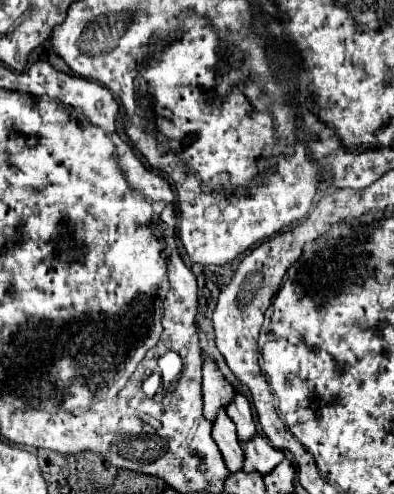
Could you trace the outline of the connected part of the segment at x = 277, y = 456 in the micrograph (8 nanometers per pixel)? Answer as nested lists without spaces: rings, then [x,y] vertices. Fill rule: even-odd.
[[[255,435],[251,441],[243,443],[243,451],[245,451],[245,467],[243,467],[245,473],[257,471],[261,475],[267,475],[285,459],[285,455],[279,449],[271,447],[261,435]]]

